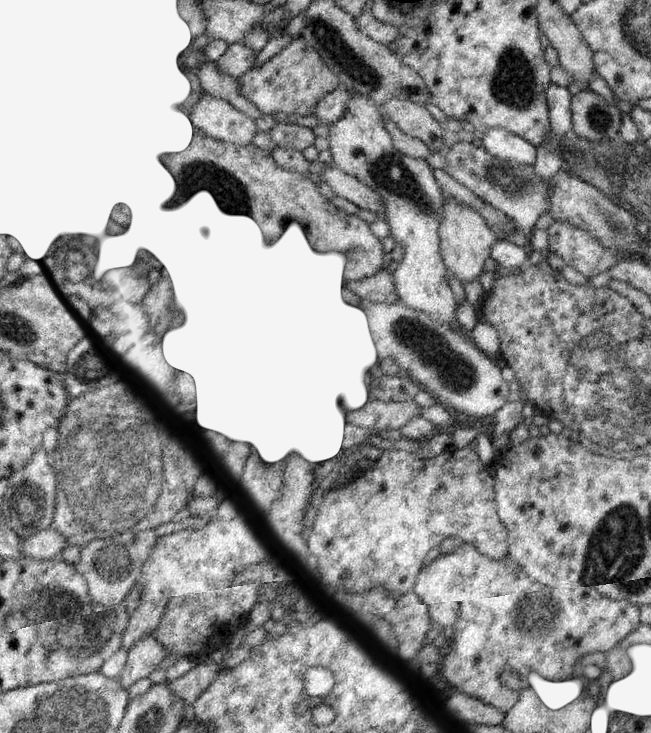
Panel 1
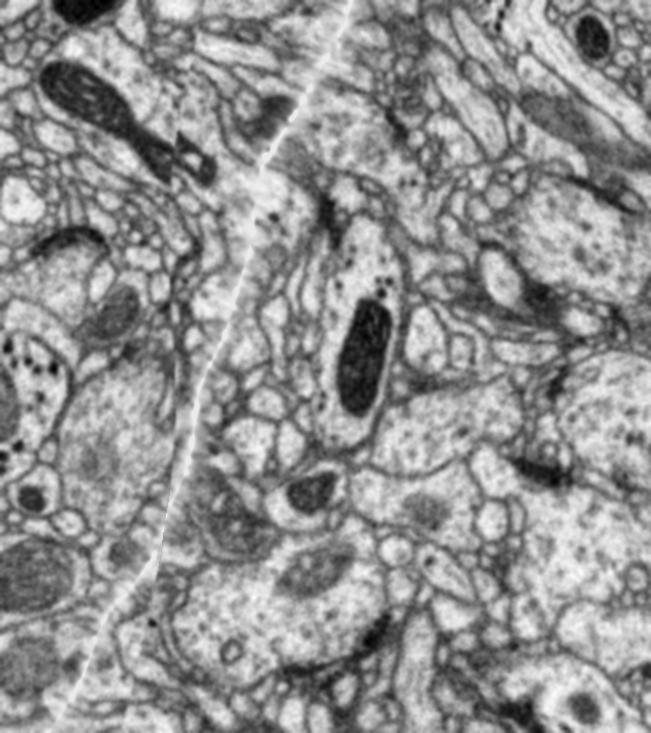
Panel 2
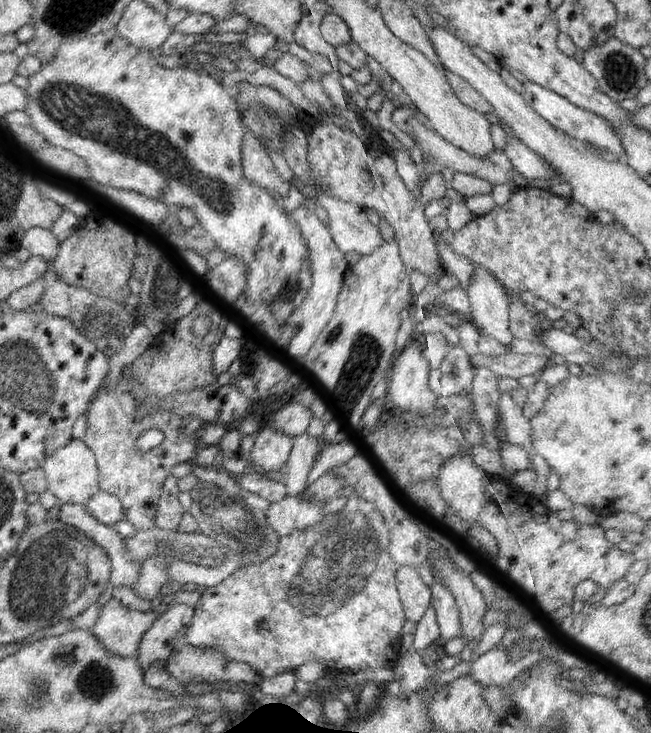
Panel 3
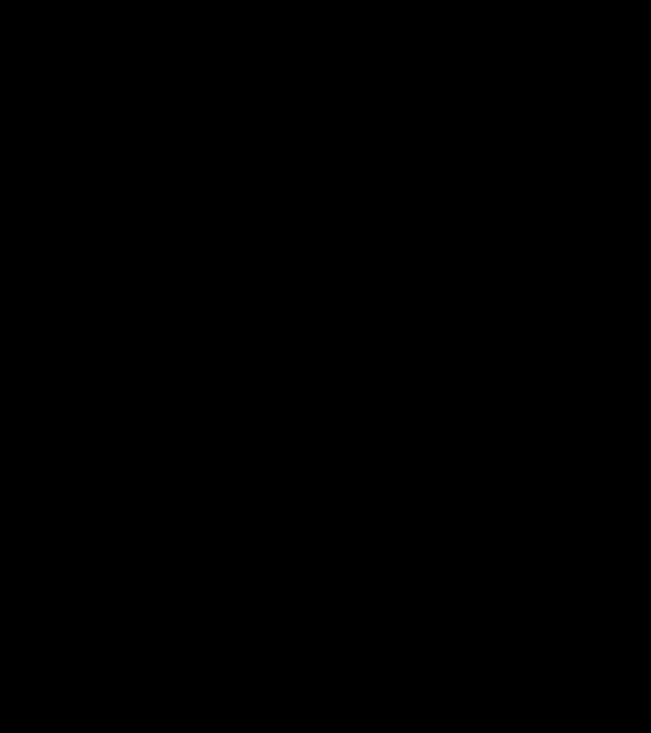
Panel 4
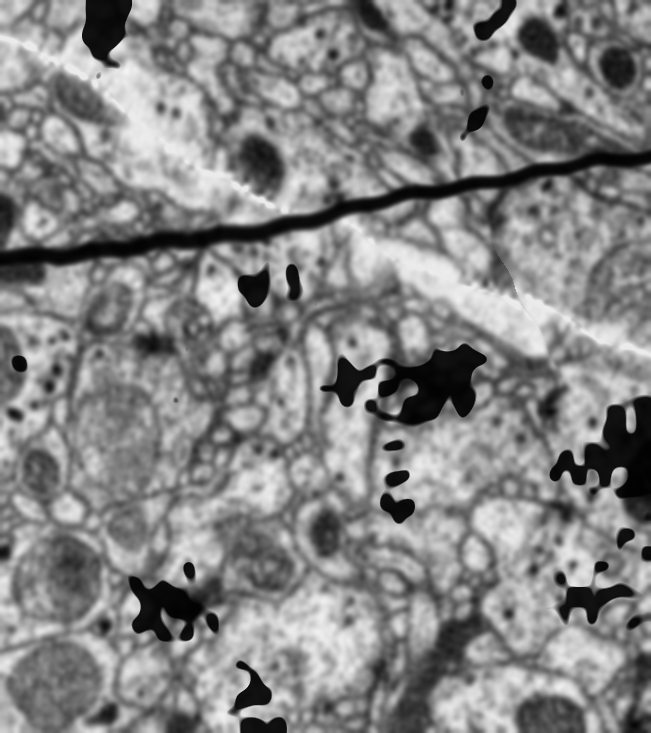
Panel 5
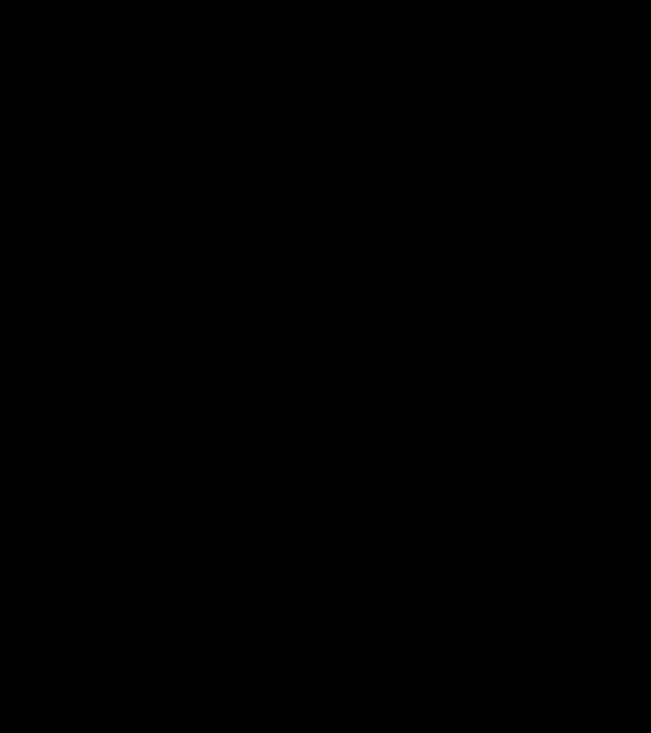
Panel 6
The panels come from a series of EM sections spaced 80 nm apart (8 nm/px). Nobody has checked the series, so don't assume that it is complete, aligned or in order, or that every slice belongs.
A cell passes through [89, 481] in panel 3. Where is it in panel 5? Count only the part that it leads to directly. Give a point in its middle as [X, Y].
[43, 471]

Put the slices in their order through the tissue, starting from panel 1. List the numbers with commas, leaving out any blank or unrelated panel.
1, 5, 2, 3

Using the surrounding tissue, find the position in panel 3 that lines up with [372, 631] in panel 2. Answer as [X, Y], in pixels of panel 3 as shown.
[393, 646]

